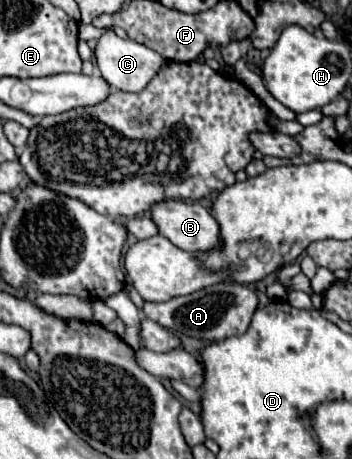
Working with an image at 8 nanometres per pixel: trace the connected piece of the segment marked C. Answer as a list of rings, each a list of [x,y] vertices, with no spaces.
[[[107,31],[101,35],[101,39],[97,41],[95,47],[95,61],[97,67],[101,71],[101,77],[119,91],[131,91],[131,93],[139,93],[147,87],[147,83],[155,77],[155,73],[165,65],[163,57],[159,57],[159,53],[155,53],[153,49],[135,43],[135,41],[125,41],[119,39],[113,31]]]

